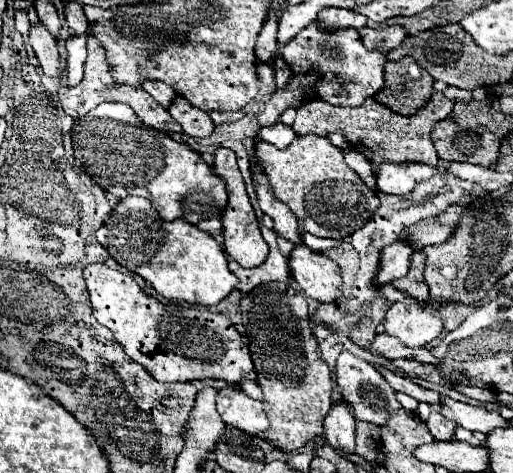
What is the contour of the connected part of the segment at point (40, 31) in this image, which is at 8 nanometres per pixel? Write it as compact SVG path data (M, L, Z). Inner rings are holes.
M40 21L36 25L30 25L30 45L32 45L36 59L40 61L44 73L48 77L62 77L56 39Z

